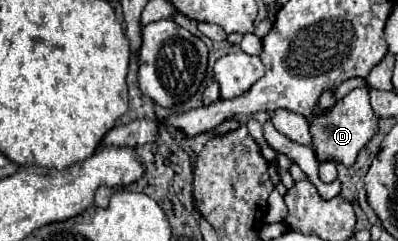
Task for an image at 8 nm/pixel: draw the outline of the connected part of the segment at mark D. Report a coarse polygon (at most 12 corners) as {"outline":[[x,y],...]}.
{"outline":[[370,91],[308,119],[318,161],[352,167],[378,131]]}

